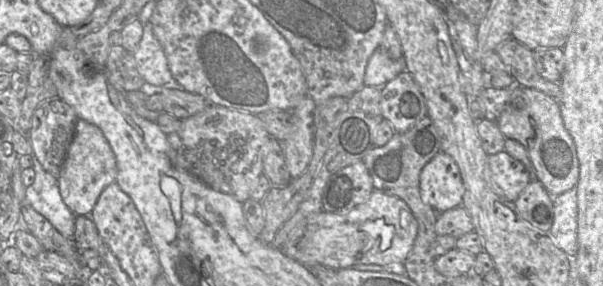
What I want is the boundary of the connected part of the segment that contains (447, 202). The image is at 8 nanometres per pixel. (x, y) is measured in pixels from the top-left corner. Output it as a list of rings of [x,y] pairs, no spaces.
[[[443,151],[423,167],[419,187],[422,200],[438,213],[462,206],[465,186],[460,169]]]

